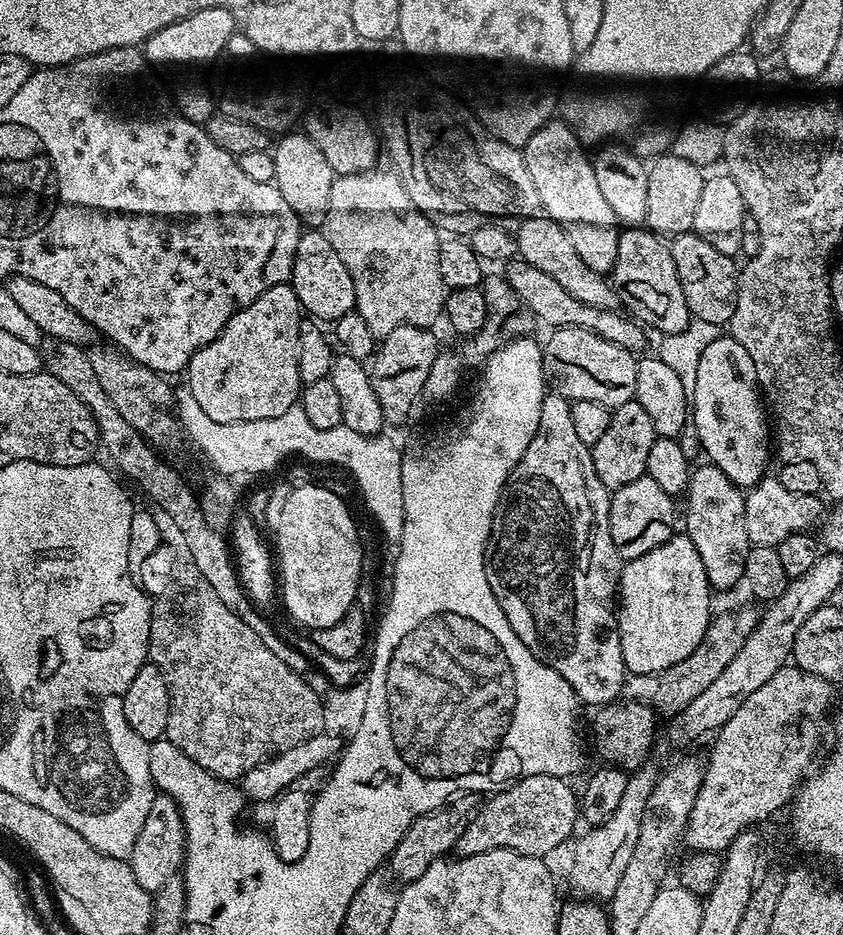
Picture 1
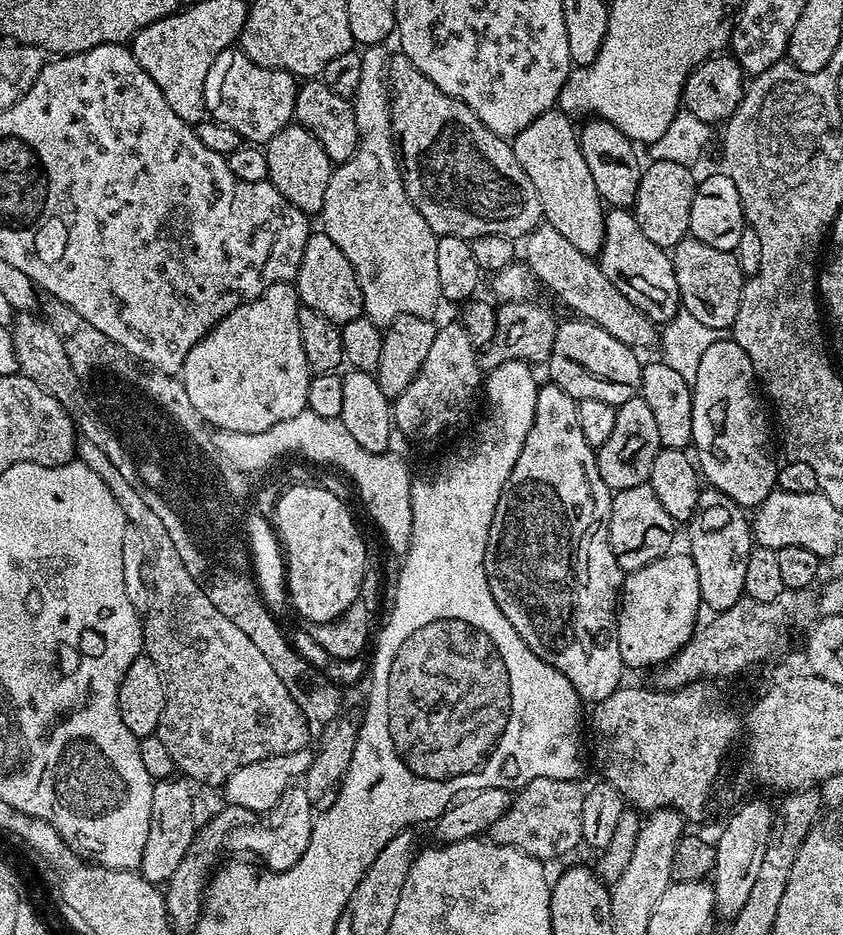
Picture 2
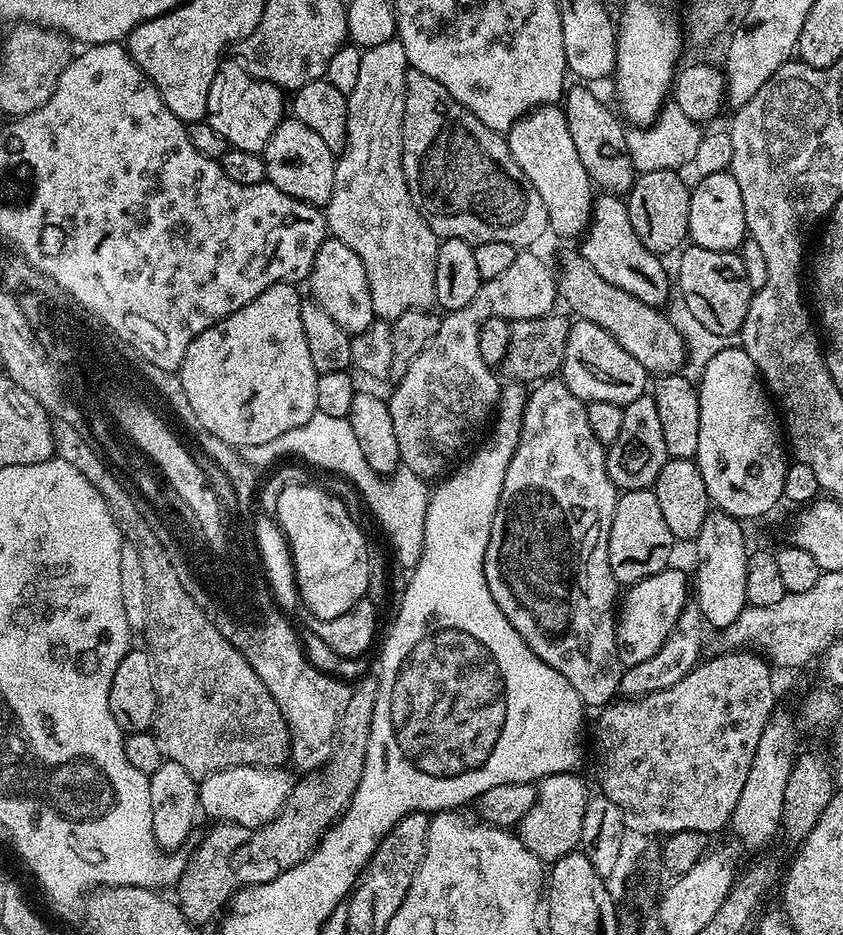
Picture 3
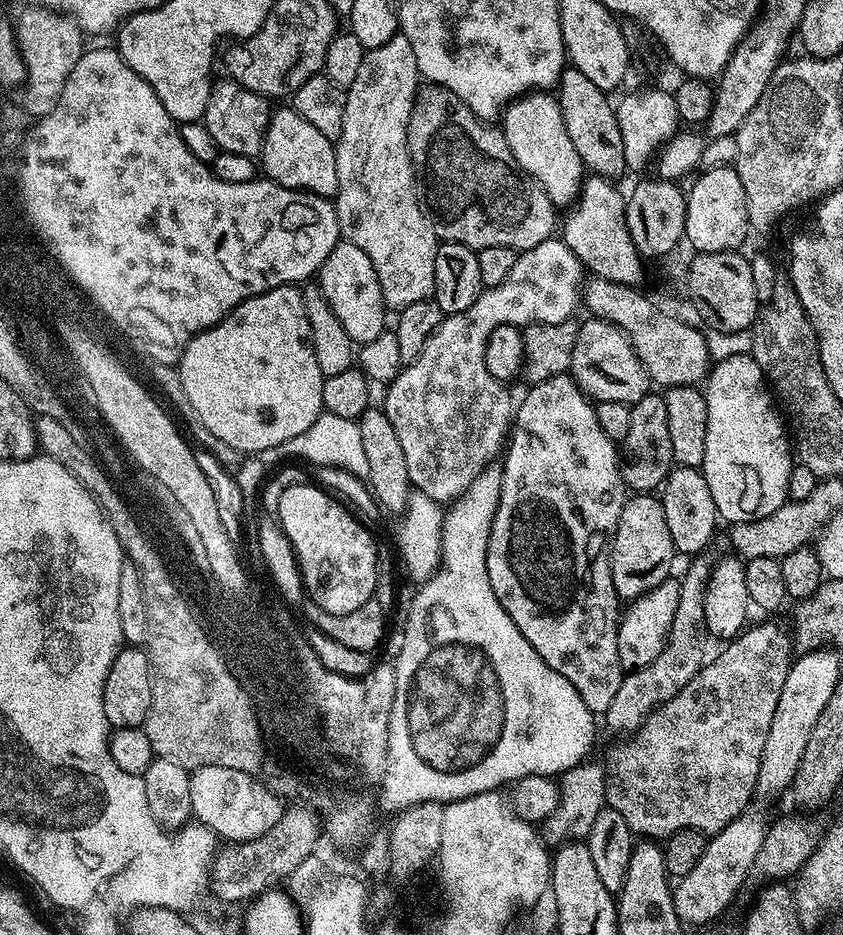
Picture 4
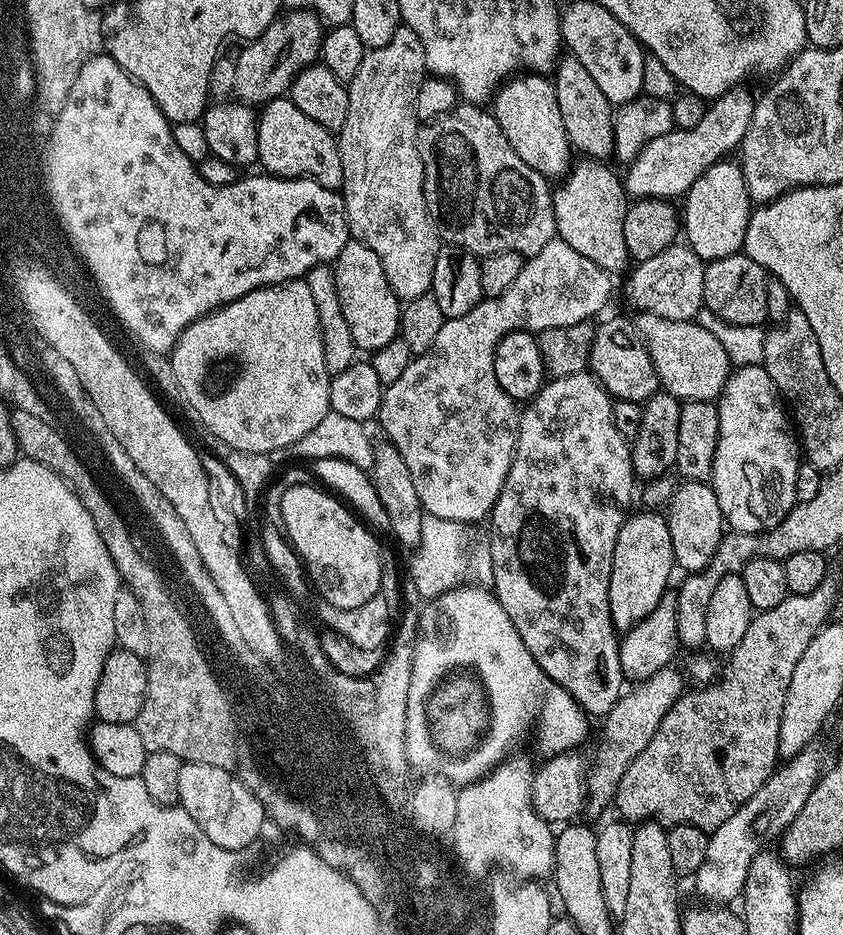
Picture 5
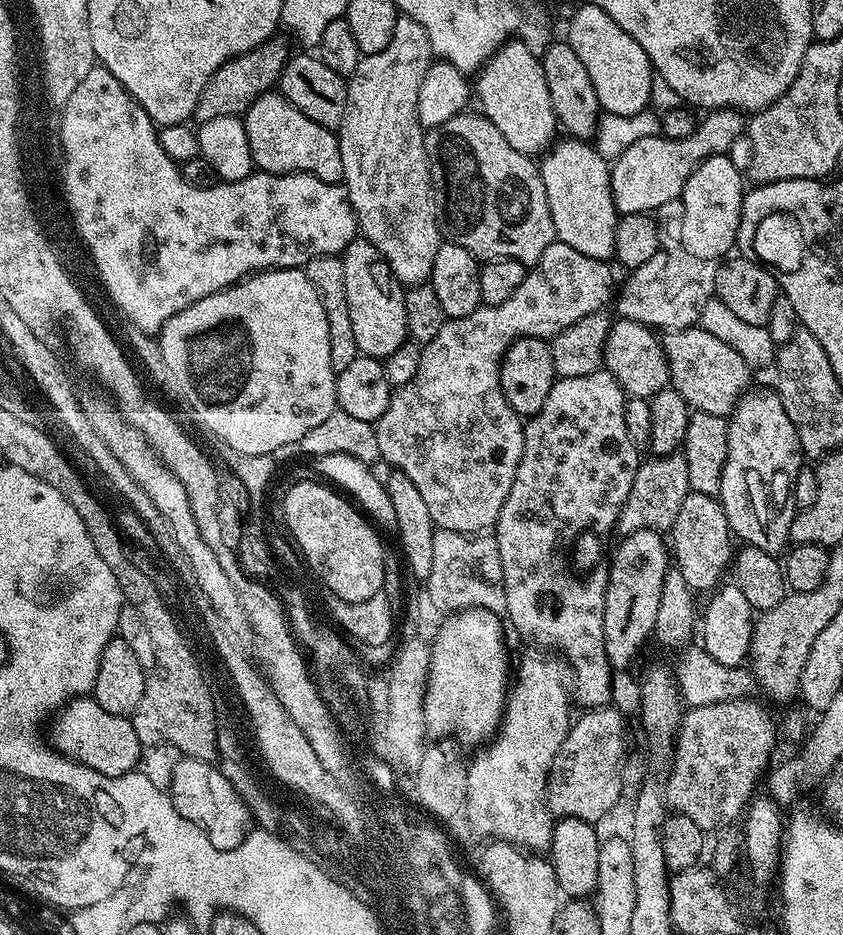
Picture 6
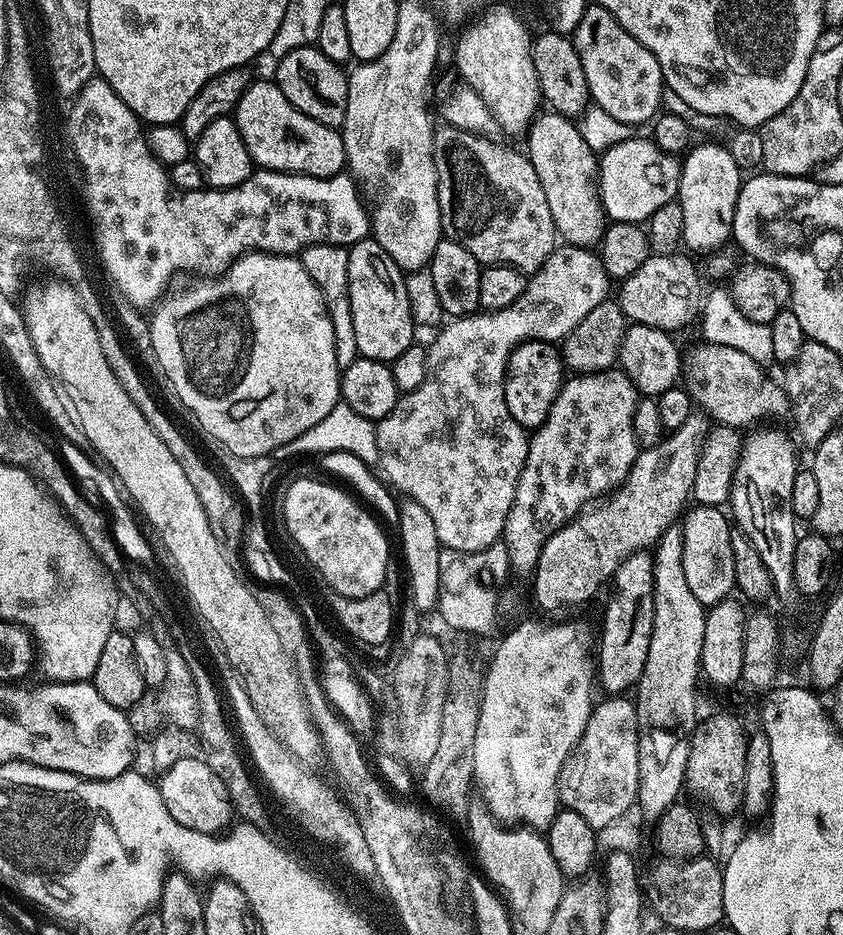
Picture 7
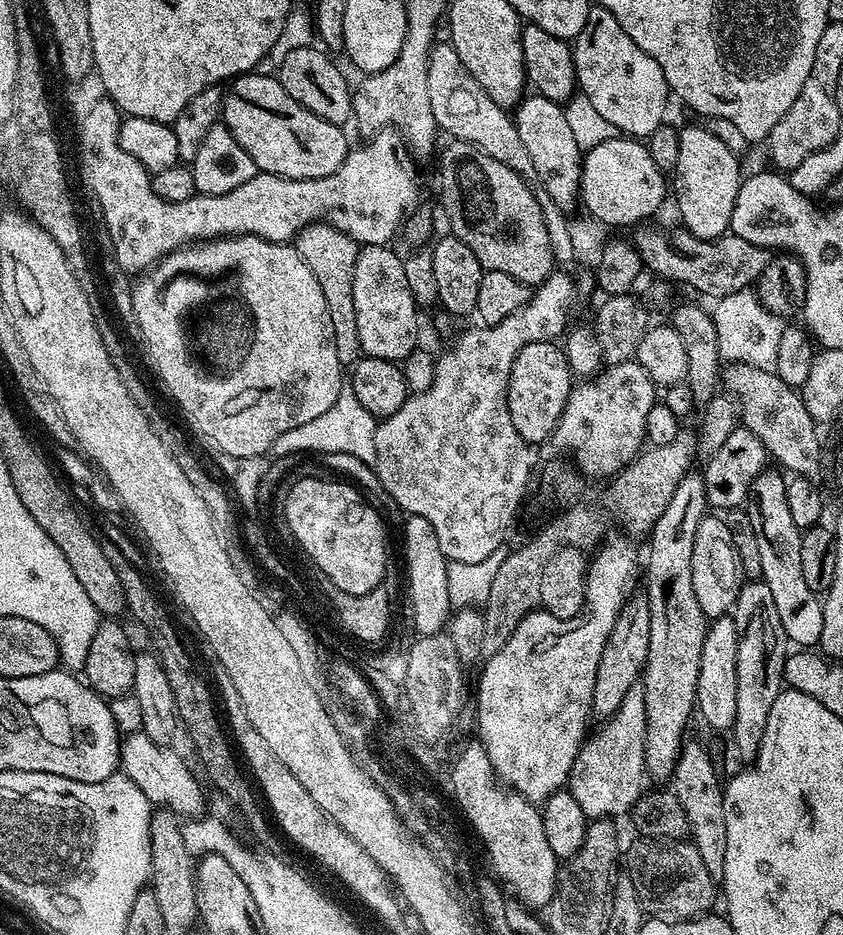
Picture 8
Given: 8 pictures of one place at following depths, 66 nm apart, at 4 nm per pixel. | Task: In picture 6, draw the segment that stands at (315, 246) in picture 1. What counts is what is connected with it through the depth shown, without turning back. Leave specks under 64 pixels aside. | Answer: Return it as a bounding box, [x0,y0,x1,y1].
[340,238,409,361]

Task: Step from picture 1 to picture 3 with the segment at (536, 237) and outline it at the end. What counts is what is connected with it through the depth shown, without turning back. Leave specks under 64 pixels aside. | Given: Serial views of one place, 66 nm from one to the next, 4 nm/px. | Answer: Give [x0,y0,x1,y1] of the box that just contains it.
[558,250,686,374]

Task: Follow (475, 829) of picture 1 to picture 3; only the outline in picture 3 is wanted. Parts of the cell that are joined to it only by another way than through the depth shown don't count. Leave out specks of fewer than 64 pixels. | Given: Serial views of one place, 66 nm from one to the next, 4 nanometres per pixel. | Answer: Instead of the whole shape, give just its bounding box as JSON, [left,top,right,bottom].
[520,771,590,862]

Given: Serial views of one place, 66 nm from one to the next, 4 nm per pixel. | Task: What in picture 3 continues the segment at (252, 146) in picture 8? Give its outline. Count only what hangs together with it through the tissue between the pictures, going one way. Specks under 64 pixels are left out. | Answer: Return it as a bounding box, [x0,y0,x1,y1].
[262,118,337,206]

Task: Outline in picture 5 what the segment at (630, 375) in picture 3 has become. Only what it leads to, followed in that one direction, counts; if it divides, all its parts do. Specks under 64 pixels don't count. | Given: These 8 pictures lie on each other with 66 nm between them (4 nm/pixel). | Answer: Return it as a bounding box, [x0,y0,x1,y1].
[588,316,661,405]

